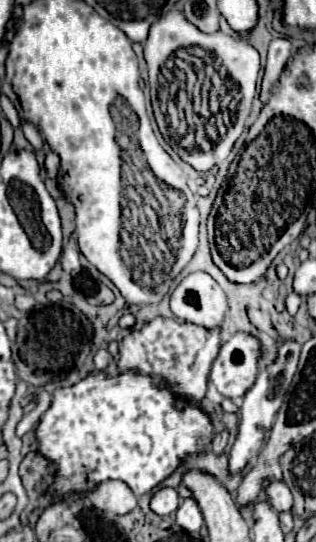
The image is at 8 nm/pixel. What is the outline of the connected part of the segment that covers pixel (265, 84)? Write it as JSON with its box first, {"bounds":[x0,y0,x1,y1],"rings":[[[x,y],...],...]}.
{"bounds":[260,37,292,103],"rings":[[[286,37],[272,39],[270,49],[268,49],[266,73],[264,73],[264,81],[262,81],[262,93],[260,93],[262,103],[268,101],[268,97],[270,97],[270,85],[274,85],[276,79],[280,77],[280,73],[284,69],[284,63],[288,61],[290,53],[292,53],[292,43]]]}

